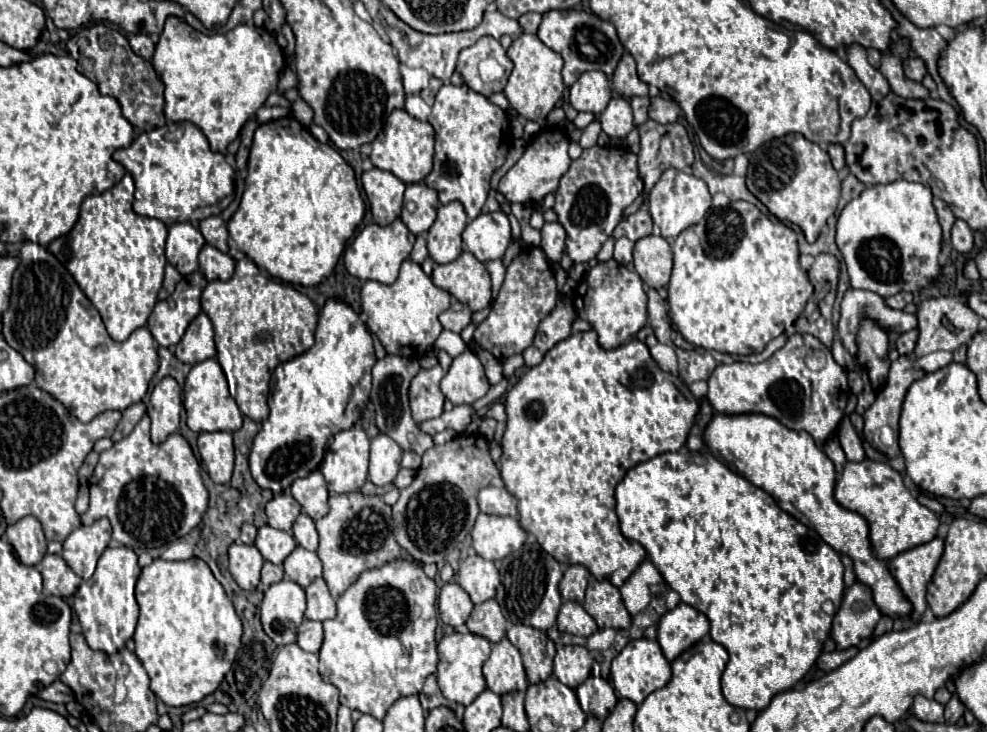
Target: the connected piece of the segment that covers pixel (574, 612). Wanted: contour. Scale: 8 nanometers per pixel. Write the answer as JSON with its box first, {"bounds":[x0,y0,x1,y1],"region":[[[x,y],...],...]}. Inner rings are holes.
{"bounds":[556,601,598,635],"region":[[[566,601],[562,607],[560,607],[560,613],[558,613],[558,621],[556,621],[558,629],[564,631],[564,633],[572,633],[572,635],[592,635],[594,631],[598,631],[598,625],[596,621],[584,611],[584,607],[580,603],[574,603],[574,601]]]}

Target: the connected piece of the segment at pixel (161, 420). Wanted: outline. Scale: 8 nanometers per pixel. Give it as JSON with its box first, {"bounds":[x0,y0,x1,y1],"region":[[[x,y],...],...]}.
{"bounds":[148,377,182,445],"region":[[[164,377],[150,395],[148,415],[152,419],[152,443],[158,445],[178,431],[182,411],[182,389],[172,377]]]}

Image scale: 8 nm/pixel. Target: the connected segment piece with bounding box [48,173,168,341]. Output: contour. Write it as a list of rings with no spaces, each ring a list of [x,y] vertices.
[[[126,173],[112,189],[86,197],[74,229],[48,245],[50,253],[66,265],[80,289],[98,309],[114,341],[126,341],[134,329],[146,325],[158,301],[166,265],[166,225],[158,219],[136,215],[132,201],[134,181],[132,175]]]

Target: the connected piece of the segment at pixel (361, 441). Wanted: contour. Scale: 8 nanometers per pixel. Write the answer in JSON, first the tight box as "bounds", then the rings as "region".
{"bounds":[320,427,370,493],"region":[[[350,427],[334,435],[328,447],[320,471],[334,493],[360,491],[368,477],[370,439],[362,427]]]}

